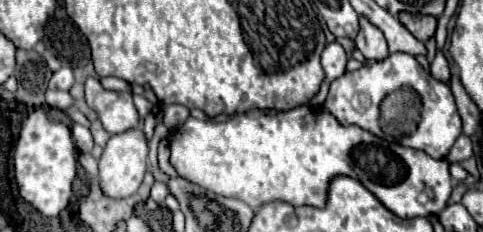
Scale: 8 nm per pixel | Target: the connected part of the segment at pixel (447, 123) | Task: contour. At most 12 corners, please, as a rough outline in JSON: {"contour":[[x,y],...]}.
{"contour":[[410,54],[362,64],[330,84],[324,108],[370,132],[378,104],[402,86],[422,96],[400,144],[446,158],[462,134],[446,84]]}

